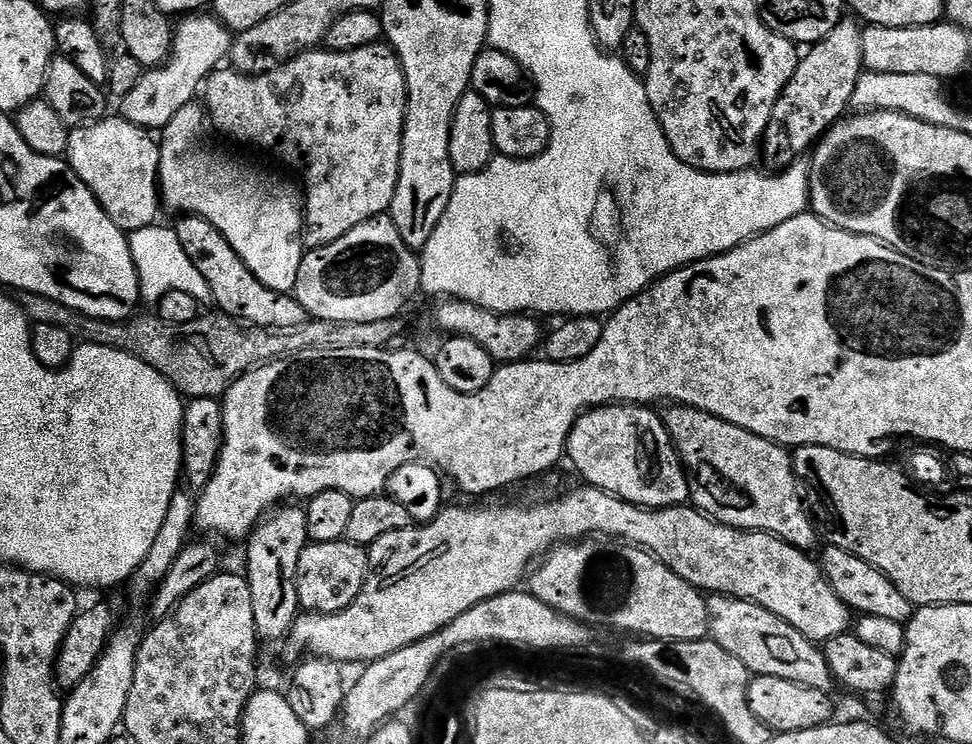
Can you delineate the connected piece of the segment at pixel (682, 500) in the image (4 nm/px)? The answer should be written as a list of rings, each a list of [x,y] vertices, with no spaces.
[[[603,404],[601,408],[589,408],[587,412],[583,412],[582,415],[577,418],[574,422],[574,426],[570,430],[566,456],[567,459],[572,459],[573,466],[580,471],[580,476],[584,479],[581,481],[583,481],[585,485],[597,488],[603,492],[609,492],[612,496],[617,496],[619,500],[637,504],[639,508],[678,508],[689,503],[688,474],[684,471],[684,464],[680,461],[680,456],[676,452],[674,442],[666,430],[661,413],[653,410],[651,407],[641,406],[639,404]]]

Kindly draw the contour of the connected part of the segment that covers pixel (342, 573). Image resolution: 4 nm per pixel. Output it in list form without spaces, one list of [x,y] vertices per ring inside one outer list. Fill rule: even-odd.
[[[348,539],[335,540],[334,542],[309,543],[302,550],[298,558],[298,578],[296,589],[298,590],[298,602],[304,612],[317,612],[318,614],[334,614],[338,610],[346,610],[354,598],[362,590],[362,586],[368,577],[368,548],[359,544],[352,544]]]

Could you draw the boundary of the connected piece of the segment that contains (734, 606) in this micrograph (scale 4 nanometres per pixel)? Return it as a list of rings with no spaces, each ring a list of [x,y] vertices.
[[[712,594],[707,597],[707,601],[711,639],[716,640],[722,650],[734,654],[734,658],[738,658],[738,662],[742,662],[742,666],[746,666],[752,676],[786,678],[786,682],[798,682],[802,686],[810,686],[810,690],[835,693],[838,681],[823,651],[813,641],[798,634],[790,622],[782,622],[778,614],[770,614],[770,610],[749,600]]]

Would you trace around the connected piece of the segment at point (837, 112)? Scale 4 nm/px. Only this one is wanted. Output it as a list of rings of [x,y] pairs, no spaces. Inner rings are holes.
[[[841,19],[840,24],[834,26],[834,30],[830,30],[830,34],[826,34],[826,38],[811,45],[801,55],[800,65],[794,70],[794,78],[790,78],[790,82],[786,82],[778,102],[774,102],[774,114],[770,114],[770,122],[766,126],[762,141],[762,164],[765,169],[781,172],[782,169],[790,167],[795,160],[801,159],[833,124],[843,120],[849,111],[854,98],[854,90],[858,86],[865,67],[862,58],[864,28],[859,19],[848,19]]]

